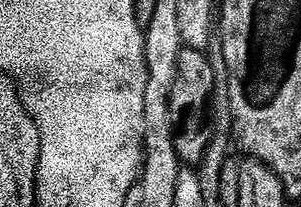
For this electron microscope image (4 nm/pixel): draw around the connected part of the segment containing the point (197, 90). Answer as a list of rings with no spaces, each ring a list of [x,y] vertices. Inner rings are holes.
[[[183,48],[176,83],[170,96],[174,120],[174,146],[178,160],[186,167],[201,166],[212,136],[212,102],[214,100],[214,68],[201,49]]]

